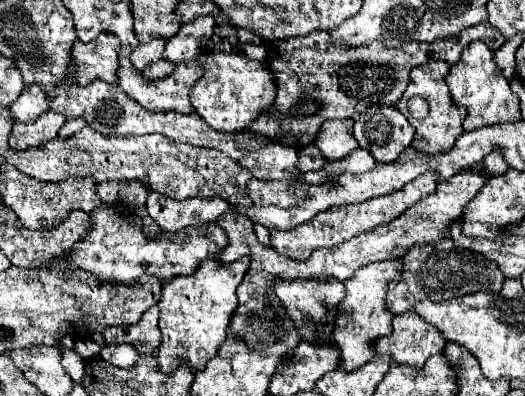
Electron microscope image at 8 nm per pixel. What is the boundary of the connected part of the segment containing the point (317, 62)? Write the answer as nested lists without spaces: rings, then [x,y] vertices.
[[[480,23],[476,27],[460,31],[456,39],[436,39],[436,43],[406,43],[404,47],[388,47],[386,43],[344,47],[344,43],[332,43],[332,37],[324,31],[314,31],[305,37],[292,37],[288,41],[274,43],[270,47],[268,67],[278,81],[276,107],[280,111],[288,111],[290,107],[296,107],[300,97],[306,95],[318,99],[322,107],[316,115],[284,119],[284,137],[280,137],[282,121],[270,115],[252,121],[248,129],[274,141],[282,141],[284,145],[308,147],[308,143],[316,139],[316,133],[326,119],[356,119],[356,115],[372,105],[396,105],[400,101],[400,95],[404,95],[408,87],[410,71],[414,67],[426,61],[446,61],[454,65],[458,63],[458,55],[462,53],[462,49],[472,39],[484,39],[492,51],[502,47],[502,43],[506,41],[496,27],[490,27],[490,23]]]

